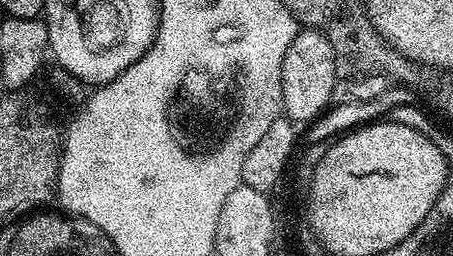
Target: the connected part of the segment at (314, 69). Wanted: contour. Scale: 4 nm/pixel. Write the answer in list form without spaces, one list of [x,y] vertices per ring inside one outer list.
[[[312,29],[298,30],[295,41],[283,57],[281,70],[281,106],[284,118],[294,124],[309,125],[330,106],[333,86],[339,80],[335,57],[327,37]]]

